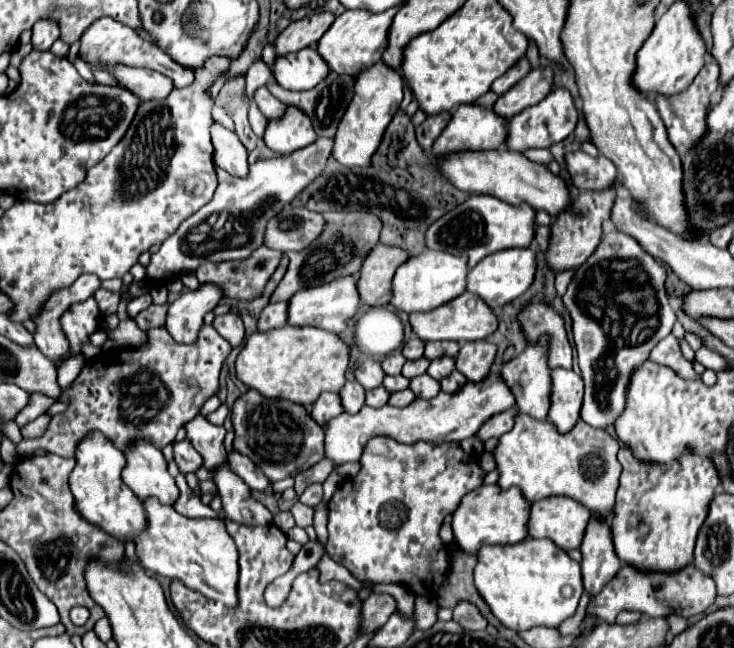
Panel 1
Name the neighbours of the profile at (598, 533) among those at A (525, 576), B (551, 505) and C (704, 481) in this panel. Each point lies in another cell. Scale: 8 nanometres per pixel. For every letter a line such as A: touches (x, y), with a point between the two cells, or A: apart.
A: touches (581, 575)
B: touches (584, 532)
C: touches (613, 543)

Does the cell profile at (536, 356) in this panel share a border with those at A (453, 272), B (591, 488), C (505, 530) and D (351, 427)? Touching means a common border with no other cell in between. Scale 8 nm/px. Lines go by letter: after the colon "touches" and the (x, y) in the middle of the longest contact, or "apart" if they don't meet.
A: apart
B: touches (531, 415)
C: apart
D: touches (507, 386)

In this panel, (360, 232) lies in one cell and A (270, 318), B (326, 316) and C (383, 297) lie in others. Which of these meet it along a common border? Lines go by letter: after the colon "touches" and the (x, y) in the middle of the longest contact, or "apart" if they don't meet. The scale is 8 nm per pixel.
A: touches (279, 301)
B: touches (316, 285)
C: touches (369, 252)

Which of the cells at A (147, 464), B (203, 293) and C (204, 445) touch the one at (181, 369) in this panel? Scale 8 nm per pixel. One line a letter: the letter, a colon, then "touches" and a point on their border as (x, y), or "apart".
A: touches (142, 437)
B: touches (182, 343)
C: touches (190, 418)

